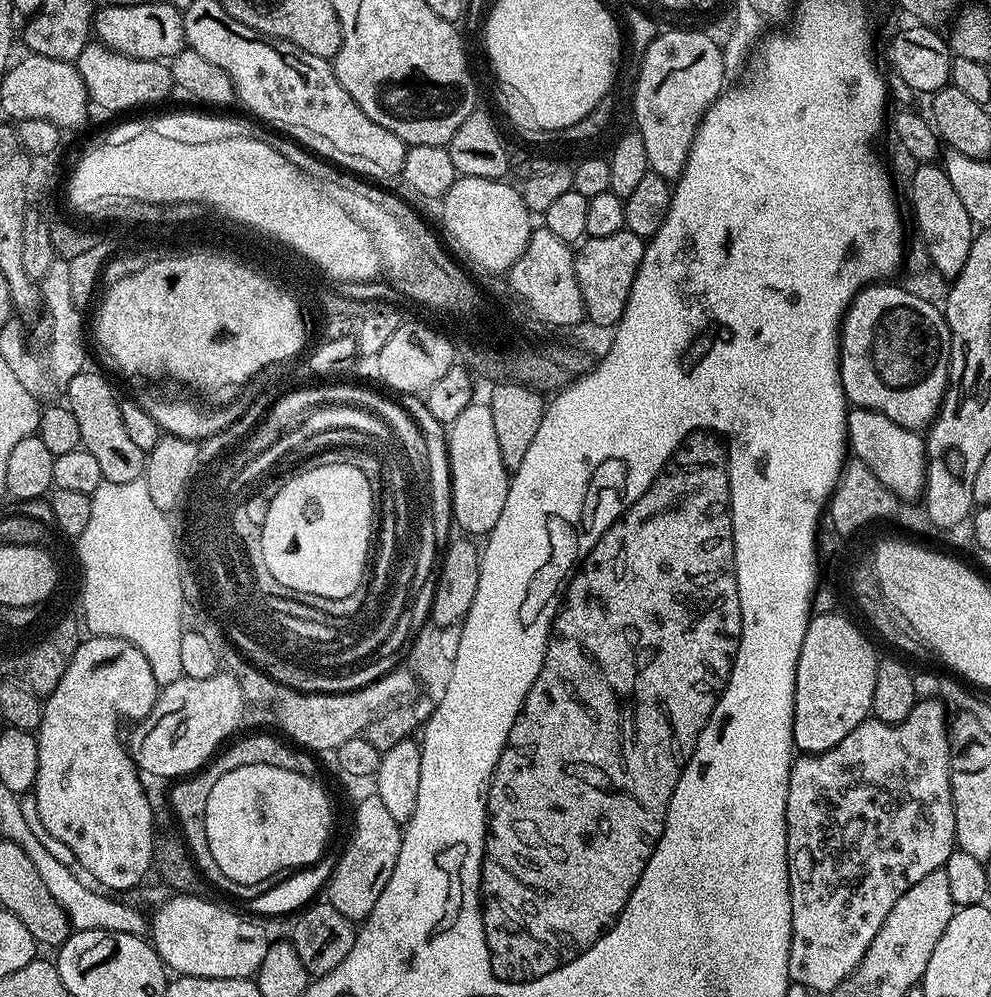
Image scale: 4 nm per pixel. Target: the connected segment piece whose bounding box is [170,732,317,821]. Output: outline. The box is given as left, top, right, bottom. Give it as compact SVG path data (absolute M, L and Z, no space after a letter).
M256 732L253 736L242 737L241 740L233 739L207 767L195 773L187 781L189 784L185 788L180 785L183 783L173 783L170 788L170 808L175 819L180 821L187 818L188 812L184 809L184 804L188 808L196 809L203 806L208 792L214 790L214 782L218 782L218 778L222 778L222 774L230 774L230 770L238 770L238 766L278 766L278 770L294 770L294 774L315 777L317 775L316 764L311 760L312 756L307 751L293 746L287 739L281 739L271 736L268 732Z

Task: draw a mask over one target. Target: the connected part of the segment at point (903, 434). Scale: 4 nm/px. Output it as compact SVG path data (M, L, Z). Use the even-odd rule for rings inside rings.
M853 407L846 416L846 444L851 455L874 470L874 478L899 500L916 502L924 495L928 458L924 455L925 439L919 431L902 428L886 414L869 408Z

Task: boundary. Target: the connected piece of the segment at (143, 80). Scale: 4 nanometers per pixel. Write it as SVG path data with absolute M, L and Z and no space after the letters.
M90 42L74 61L86 86L91 103L112 112L124 112L127 108L140 108L143 104L156 104L168 100L172 94L173 80L169 65L163 59L139 60L118 54L99 42Z

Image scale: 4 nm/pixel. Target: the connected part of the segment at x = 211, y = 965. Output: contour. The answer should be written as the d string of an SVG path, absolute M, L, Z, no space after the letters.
M172 894L164 905L151 913L152 936L150 935L150 943L160 955L165 969L171 970L176 976L197 976L215 980L252 978L262 966L262 958L266 958L270 937L264 933L262 925L255 924L255 919L249 919L239 916L236 912L231 912L228 908L223 908L220 904L215 904L212 898Z

